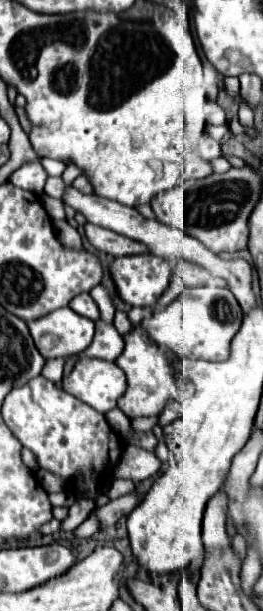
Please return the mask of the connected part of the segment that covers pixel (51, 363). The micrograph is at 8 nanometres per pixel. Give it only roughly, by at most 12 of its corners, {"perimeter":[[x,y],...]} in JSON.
{"perimeter":[[66,358],[48,360],[42,376],[60,384]]}

